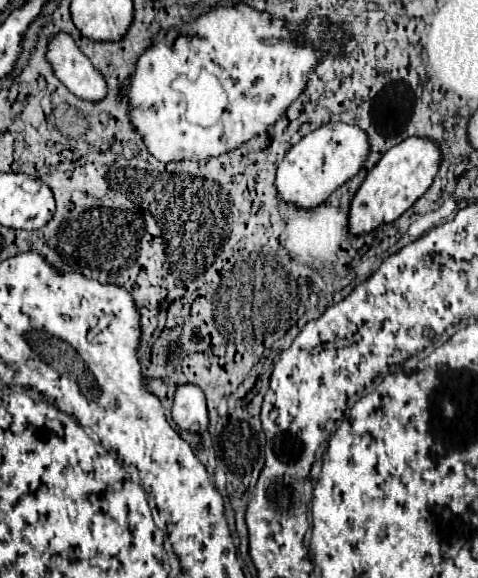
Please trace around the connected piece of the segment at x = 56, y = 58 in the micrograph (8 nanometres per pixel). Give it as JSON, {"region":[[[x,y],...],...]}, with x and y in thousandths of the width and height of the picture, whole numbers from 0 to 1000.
{"region":[[[117,55],[105,66],[96,104],[105,107],[113,131],[163,170],[192,176],[218,170],[222,138],[142,55]]]}

